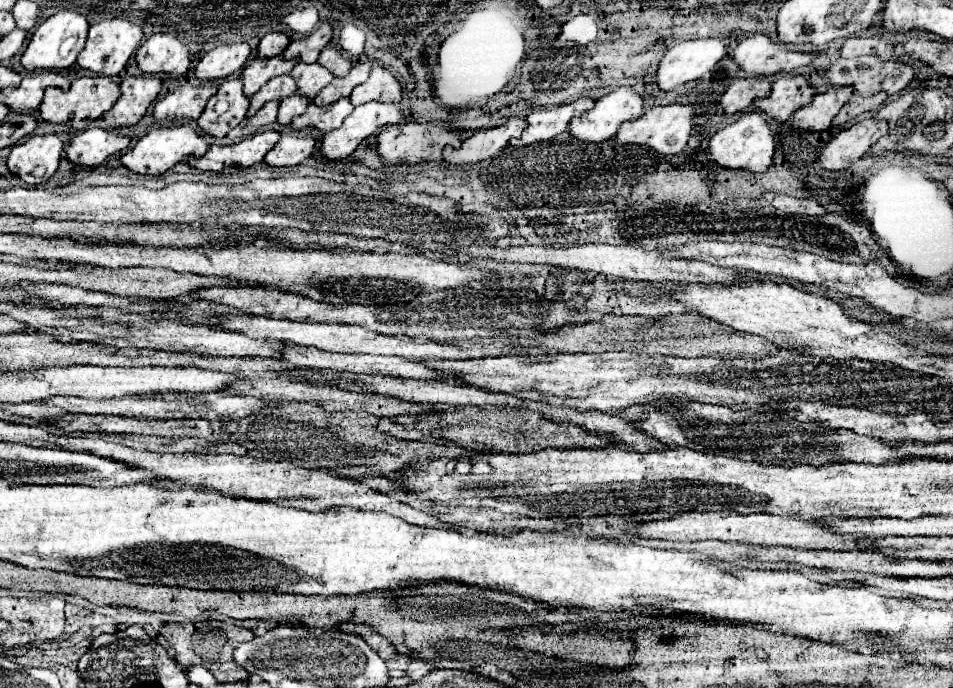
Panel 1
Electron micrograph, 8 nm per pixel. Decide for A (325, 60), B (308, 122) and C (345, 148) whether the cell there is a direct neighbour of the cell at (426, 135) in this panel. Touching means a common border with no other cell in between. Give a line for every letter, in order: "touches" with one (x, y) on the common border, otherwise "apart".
A: apart
B: apart
C: touches (387, 125)

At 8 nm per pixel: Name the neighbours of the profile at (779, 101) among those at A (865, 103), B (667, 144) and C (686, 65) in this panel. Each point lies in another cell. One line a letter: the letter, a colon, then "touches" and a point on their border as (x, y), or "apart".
A: apart
B: apart
C: apart

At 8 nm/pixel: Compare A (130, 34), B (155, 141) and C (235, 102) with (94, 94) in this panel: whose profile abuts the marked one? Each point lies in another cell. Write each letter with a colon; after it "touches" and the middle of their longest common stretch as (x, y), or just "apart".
A: touches (106, 76)
B: apart
C: apart

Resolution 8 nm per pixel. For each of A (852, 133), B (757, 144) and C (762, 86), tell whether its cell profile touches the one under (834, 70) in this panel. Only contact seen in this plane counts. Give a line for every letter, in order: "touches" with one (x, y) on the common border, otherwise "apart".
A: apart
B: apart
C: apart

